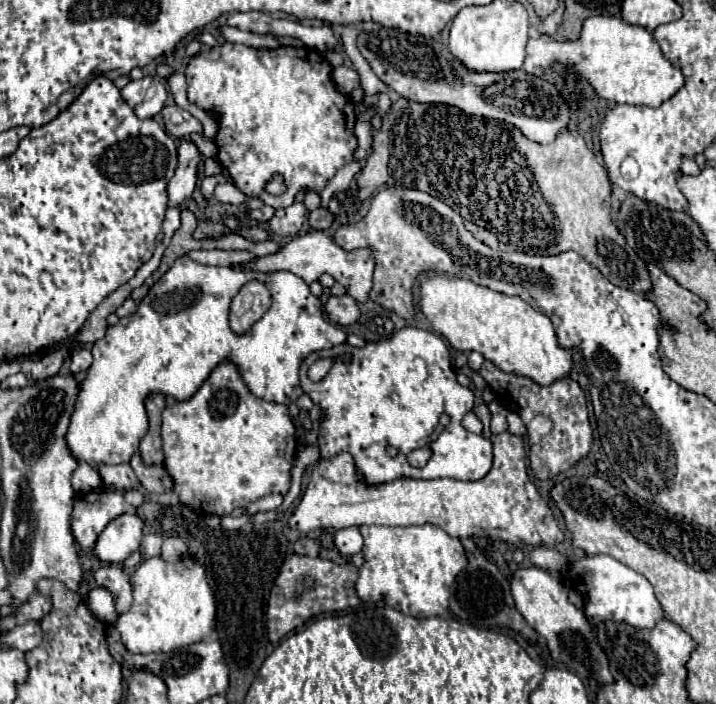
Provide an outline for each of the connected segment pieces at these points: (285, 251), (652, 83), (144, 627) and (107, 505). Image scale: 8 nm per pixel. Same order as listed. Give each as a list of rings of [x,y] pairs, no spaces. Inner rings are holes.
[[[311,231],[311,233],[305,233],[305,235],[293,237],[279,253],[267,255],[267,257],[259,257],[257,261],[245,263],[243,267],[245,269],[255,269],[255,271],[289,271],[289,273],[301,277],[307,285],[317,281],[323,273],[329,273],[329,275],[333,275],[335,281],[339,281],[347,289],[347,293],[355,301],[363,303],[363,301],[369,299],[371,279],[373,279],[373,269],[375,269],[375,257],[373,257],[373,249],[371,247],[345,251],[325,231]]]
[[[589,17],[583,23],[581,37],[577,41],[555,41],[545,35],[539,39],[529,39],[527,57],[523,63],[527,73],[541,77],[553,61],[573,65],[585,75],[599,97],[613,103],[659,107],[685,85],[683,71],[661,53],[653,33],[645,27],[631,25],[621,17]]]
[[[161,557],[145,559],[137,565],[131,585],[131,609],[115,623],[115,629],[121,635],[121,643],[129,653],[169,653],[173,649],[203,641],[203,637],[215,629],[215,593],[207,581],[205,569],[197,561],[189,557],[175,563],[163,561]]]
[[[97,491],[97,493],[79,497],[71,513],[71,533],[79,551],[83,555],[93,553],[93,547],[101,531],[115,517],[127,511],[133,513],[135,509],[125,503],[121,493],[115,493],[115,491]]]

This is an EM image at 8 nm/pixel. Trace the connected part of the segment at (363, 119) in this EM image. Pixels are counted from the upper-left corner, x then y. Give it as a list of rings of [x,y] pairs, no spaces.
[[[367,109],[365,115],[361,115],[355,125],[355,137],[357,137],[357,149],[353,153],[353,161],[365,161],[369,149],[371,149],[371,133],[373,133],[373,127],[369,125],[369,117],[373,115],[371,109]]]

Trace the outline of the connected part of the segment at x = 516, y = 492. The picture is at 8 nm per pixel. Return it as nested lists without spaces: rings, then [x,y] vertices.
[[[513,433],[491,435],[493,467],[479,481],[457,479],[395,479],[385,485],[361,485],[353,457],[339,453],[331,459],[319,459],[311,469],[305,495],[291,515],[289,525],[309,533],[313,529],[345,529],[359,525],[439,525],[457,539],[487,537],[513,545],[553,547],[565,541],[551,507],[527,475],[527,453],[523,437]]]

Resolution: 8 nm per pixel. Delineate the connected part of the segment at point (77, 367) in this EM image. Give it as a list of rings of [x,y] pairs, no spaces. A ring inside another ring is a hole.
[[[81,347],[71,353],[71,373],[83,373],[91,367],[91,363],[93,363],[93,357],[89,347]]]

